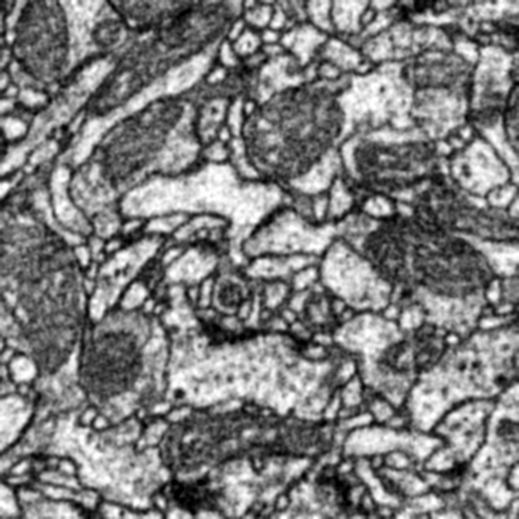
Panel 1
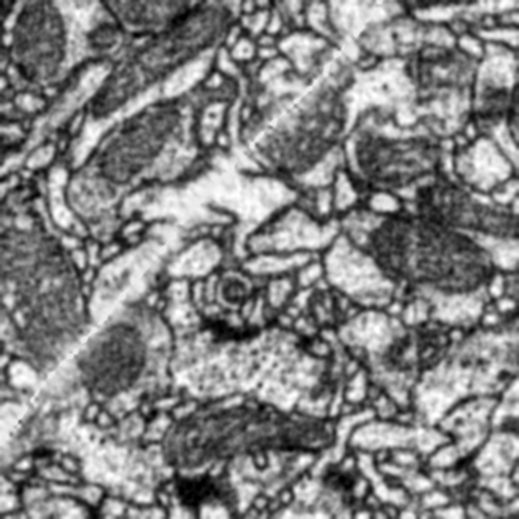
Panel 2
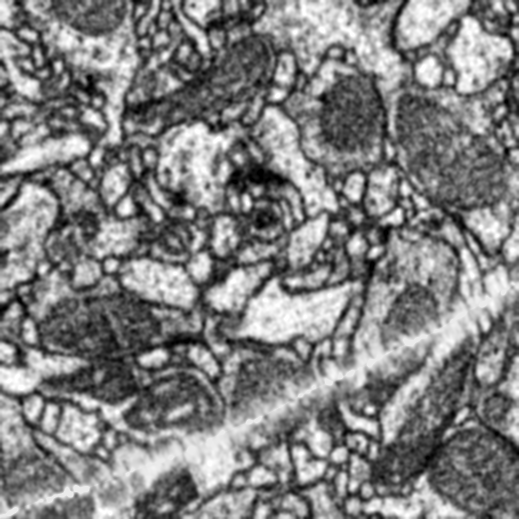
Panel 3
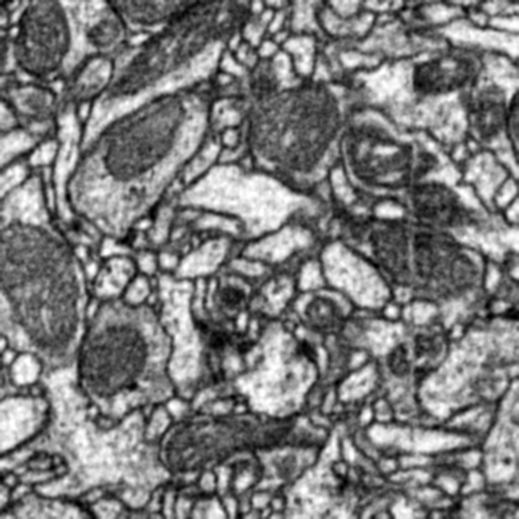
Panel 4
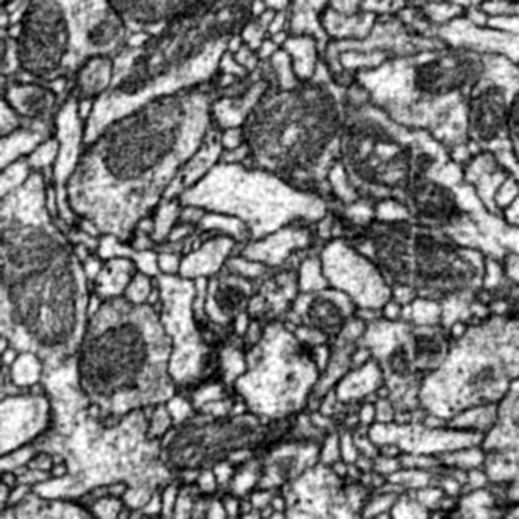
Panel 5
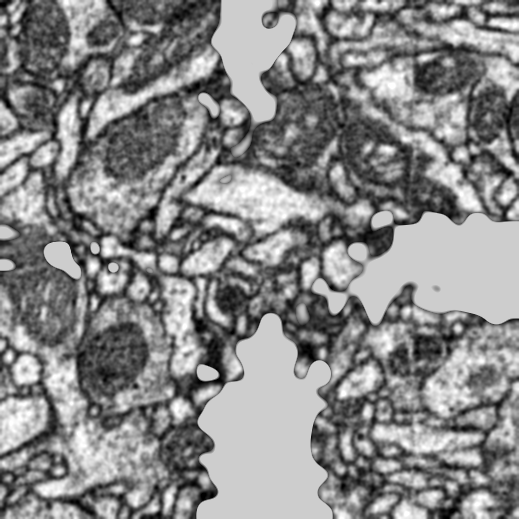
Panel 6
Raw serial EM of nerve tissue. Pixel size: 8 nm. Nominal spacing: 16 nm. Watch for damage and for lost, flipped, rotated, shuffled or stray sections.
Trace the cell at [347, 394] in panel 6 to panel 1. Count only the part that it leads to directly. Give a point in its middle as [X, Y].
[352, 395]

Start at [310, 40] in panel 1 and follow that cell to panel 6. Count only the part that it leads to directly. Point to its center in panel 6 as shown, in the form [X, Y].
[303, 58]

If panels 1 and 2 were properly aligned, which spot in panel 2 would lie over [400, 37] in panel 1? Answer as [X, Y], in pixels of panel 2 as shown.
[403, 33]

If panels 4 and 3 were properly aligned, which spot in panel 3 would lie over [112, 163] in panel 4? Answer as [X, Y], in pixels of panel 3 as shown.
[426, 297]

